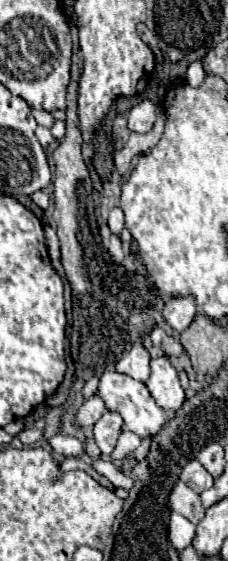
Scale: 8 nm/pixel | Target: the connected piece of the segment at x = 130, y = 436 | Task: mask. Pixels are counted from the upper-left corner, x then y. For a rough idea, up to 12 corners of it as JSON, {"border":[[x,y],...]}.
{"border":[[122,432],[110,458],[122,460],[140,446],[134,432]]}

